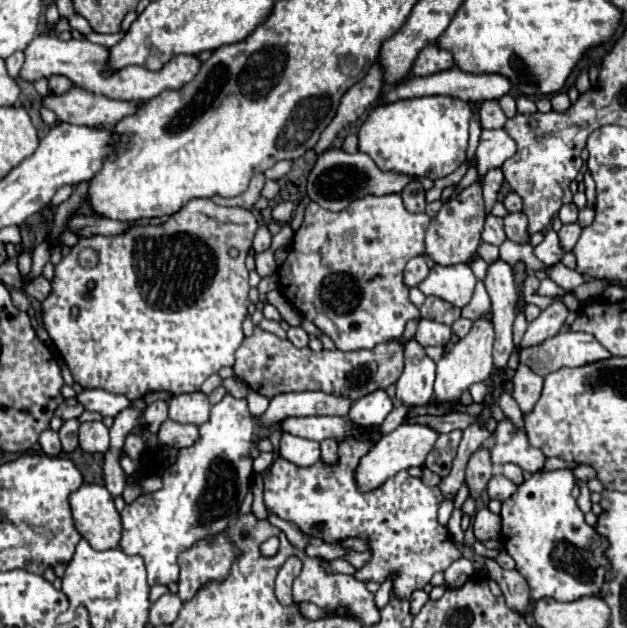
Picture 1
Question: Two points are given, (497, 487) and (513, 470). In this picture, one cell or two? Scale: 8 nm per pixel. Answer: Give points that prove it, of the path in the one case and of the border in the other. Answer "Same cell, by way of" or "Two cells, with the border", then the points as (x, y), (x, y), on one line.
Two cells, with the border (501, 472), (504, 474), (504, 477), (507, 477), (508, 479), (510, 479), (510, 481), (512, 481), (512, 483), (515, 483), (518, 486)

